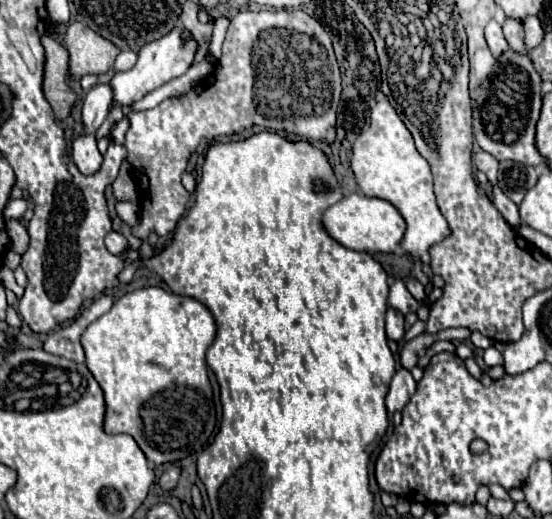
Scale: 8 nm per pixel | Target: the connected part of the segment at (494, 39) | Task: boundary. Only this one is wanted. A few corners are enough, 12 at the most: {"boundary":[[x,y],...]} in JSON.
{"boundary":[[496,20],[486,26],[486,42],[498,58],[508,50],[502,26]]}

